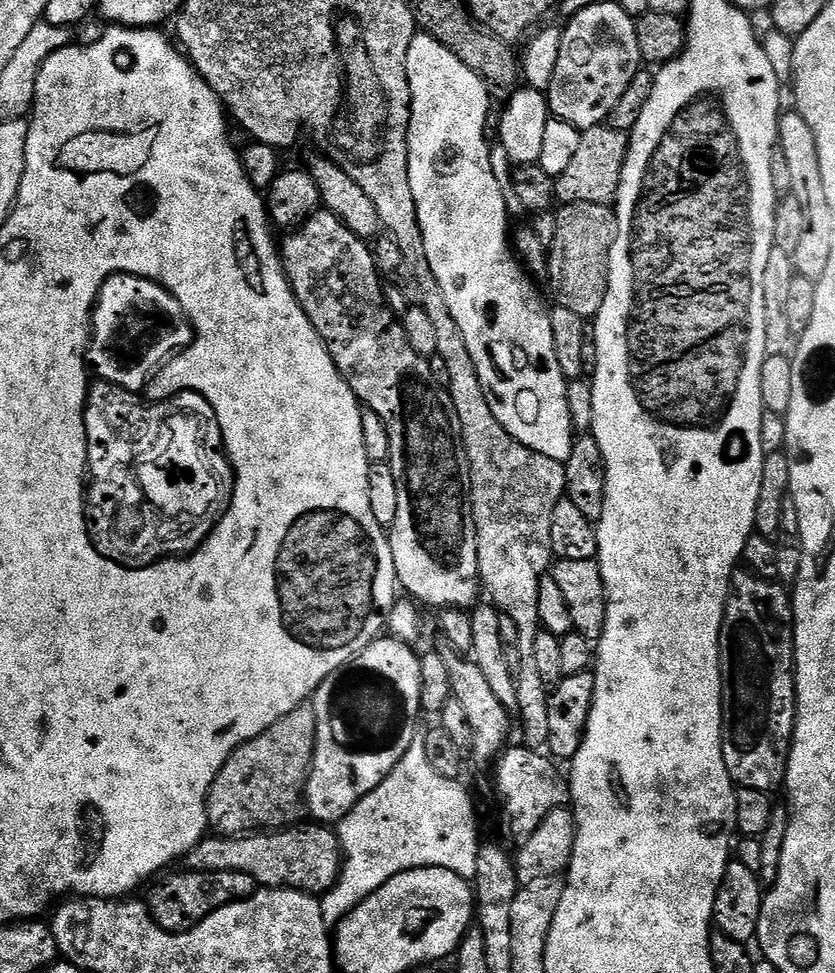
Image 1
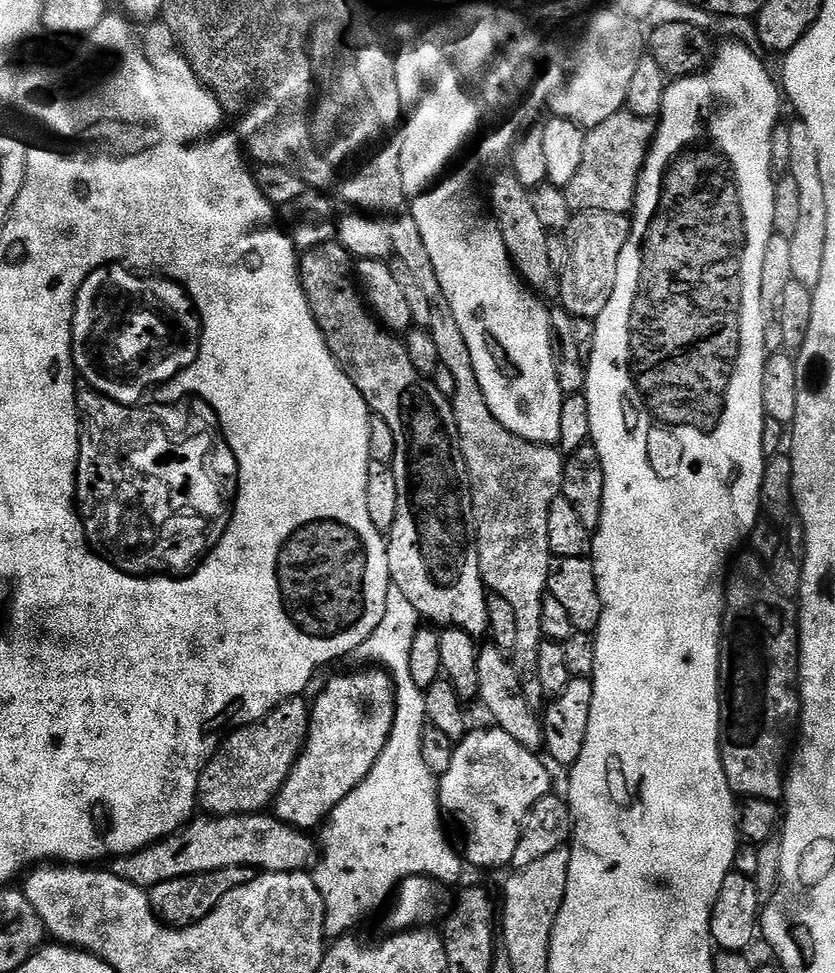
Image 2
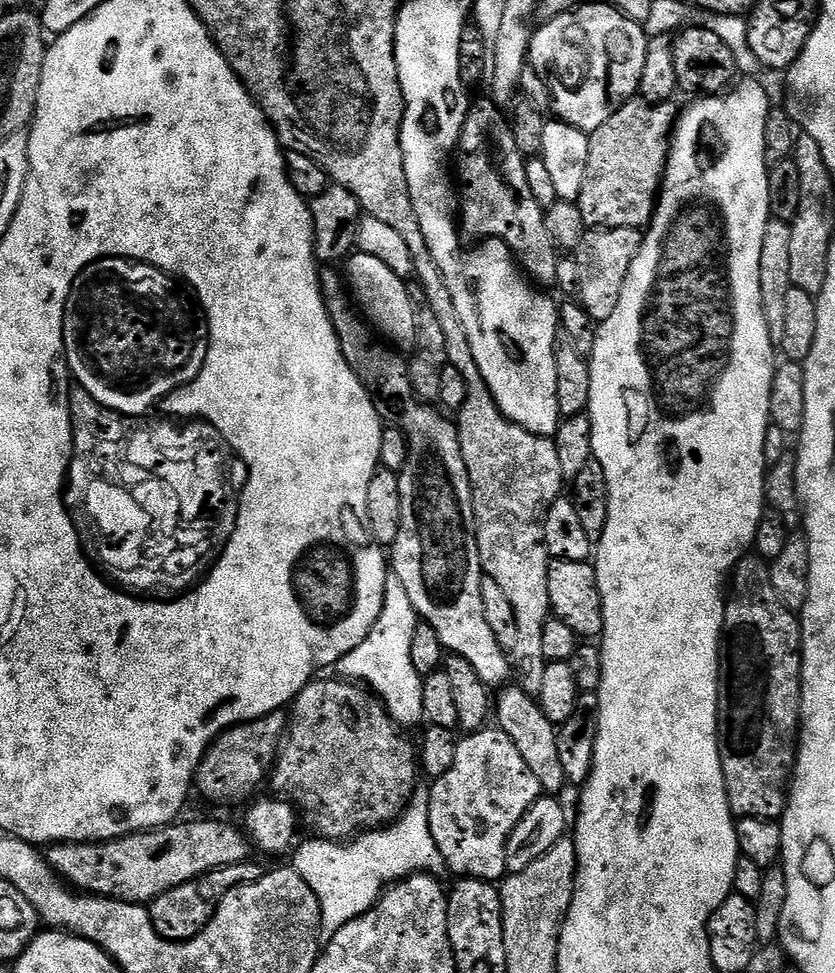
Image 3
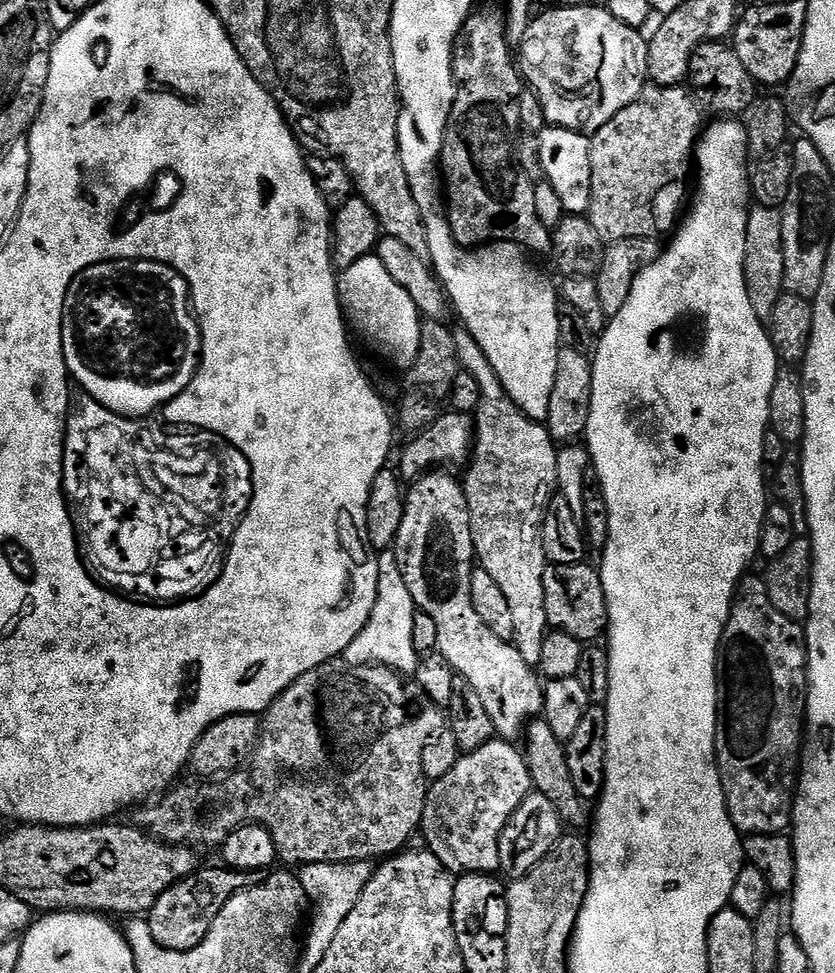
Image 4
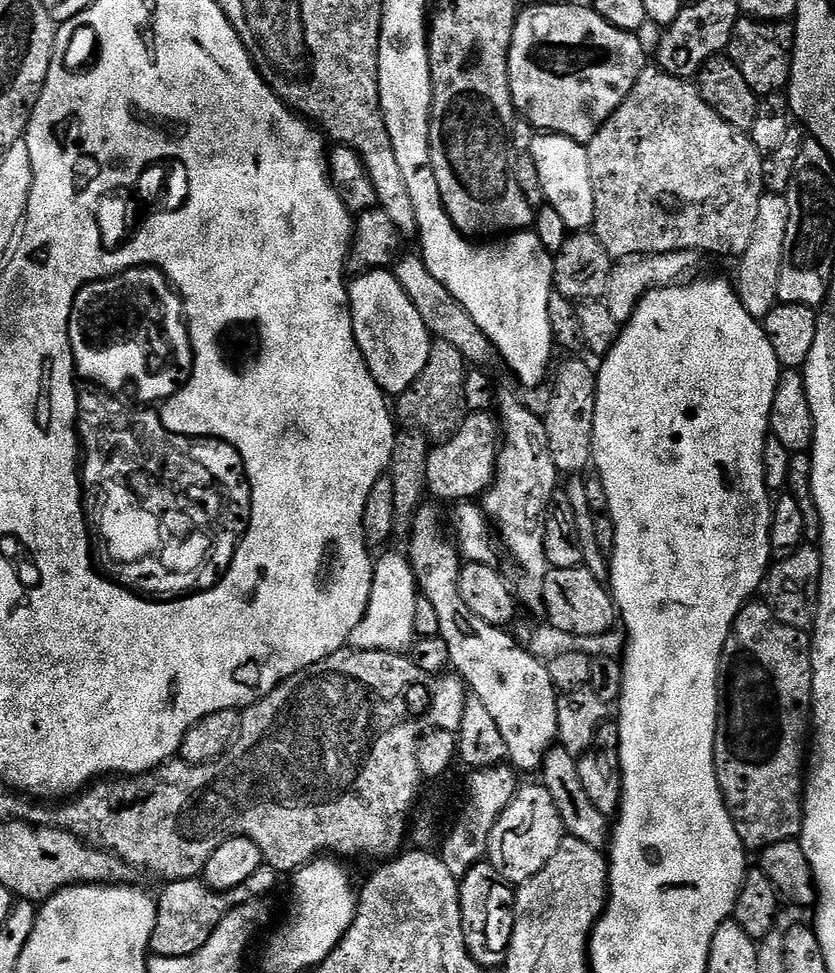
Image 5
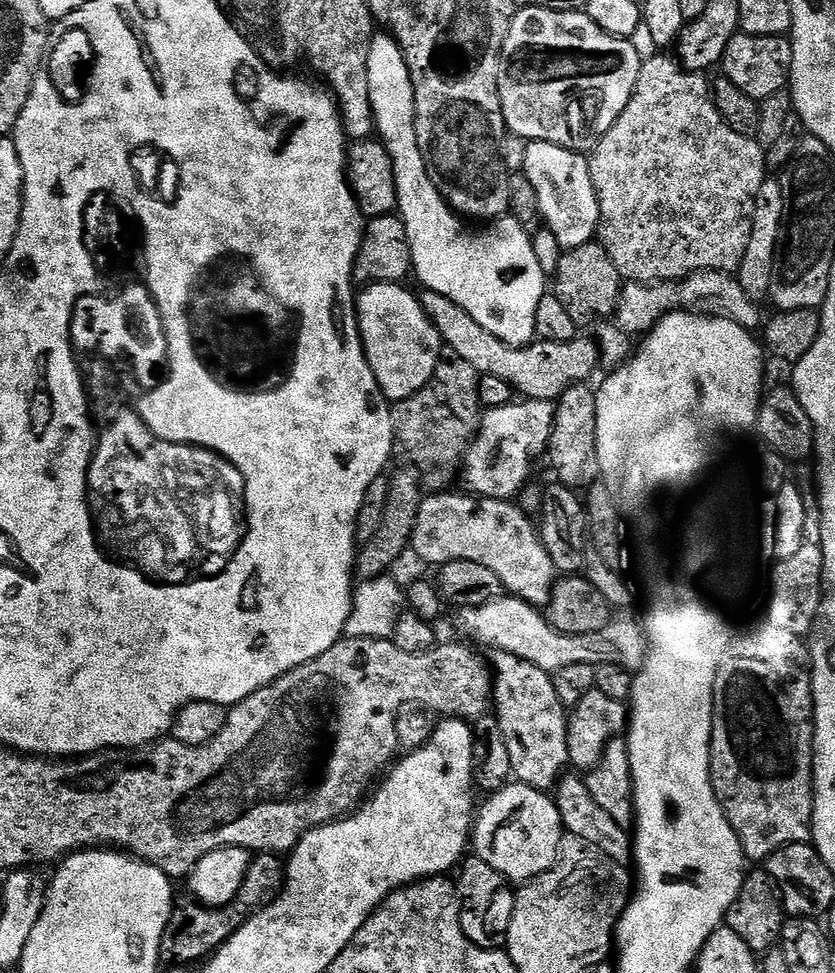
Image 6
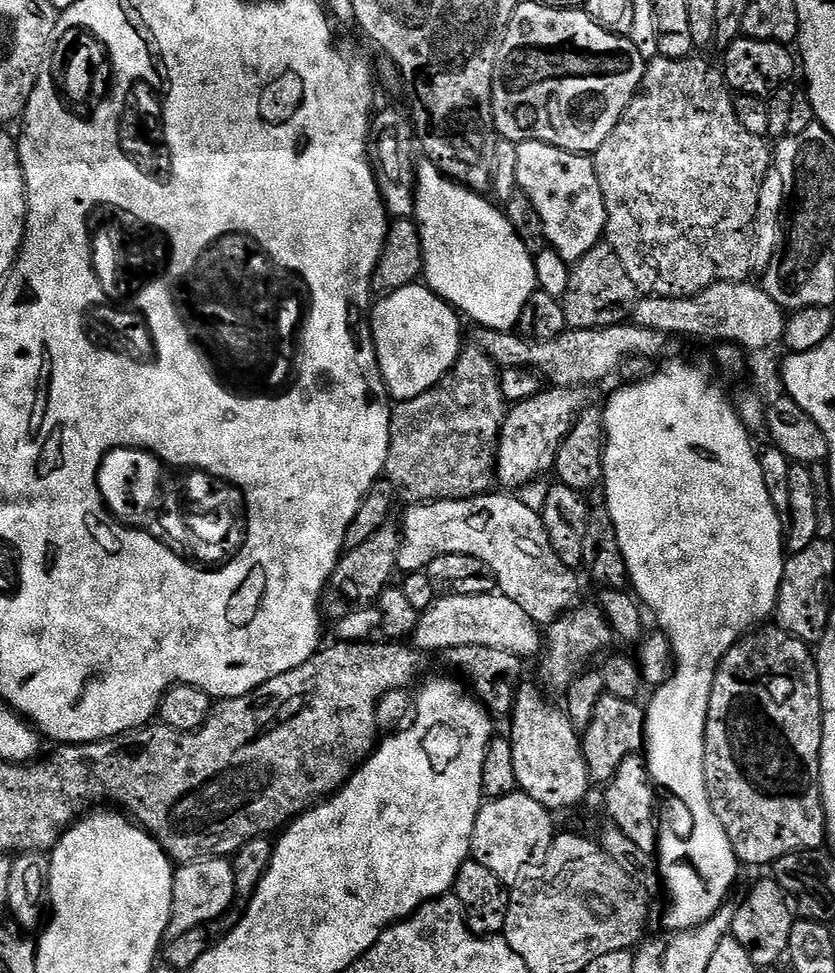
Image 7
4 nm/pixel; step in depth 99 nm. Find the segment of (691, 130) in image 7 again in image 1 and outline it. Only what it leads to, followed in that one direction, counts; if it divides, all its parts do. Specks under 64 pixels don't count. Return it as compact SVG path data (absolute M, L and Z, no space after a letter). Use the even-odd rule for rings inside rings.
M607 123L583 129L574 159L560 176L555 177L556 200L560 204L594 202L611 205L618 194L624 159L628 157L628 138L629 133L614 130Z

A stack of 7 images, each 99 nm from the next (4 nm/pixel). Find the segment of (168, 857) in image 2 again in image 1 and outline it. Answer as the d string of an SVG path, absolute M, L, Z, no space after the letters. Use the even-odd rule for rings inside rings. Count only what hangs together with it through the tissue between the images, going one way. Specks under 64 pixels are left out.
M308 822L305 828L289 826L279 830L260 830L255 834L242 836L209 835L200 841L194 850L190 850L186 857L187 867L194 872L241 872L250 874L261 889L266 888L293 888L299 892L309 894L323 894L329 892L336 880L340 877L342 853L340 850L340 837L331 827L315 822Z

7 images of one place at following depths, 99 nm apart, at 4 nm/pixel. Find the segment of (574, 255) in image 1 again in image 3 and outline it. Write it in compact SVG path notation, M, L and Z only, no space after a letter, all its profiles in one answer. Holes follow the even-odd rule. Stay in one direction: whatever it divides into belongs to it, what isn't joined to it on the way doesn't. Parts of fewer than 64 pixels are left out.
M598 228L585 231L578 249L578 302L584 307L586 314L590 314L592 320L602 322L610 318L610 314L614 314L614 306L618 306L618 298L622 294L622 286L630 270L630 262L634 262L638 254L641 239L641 233L634 228Z

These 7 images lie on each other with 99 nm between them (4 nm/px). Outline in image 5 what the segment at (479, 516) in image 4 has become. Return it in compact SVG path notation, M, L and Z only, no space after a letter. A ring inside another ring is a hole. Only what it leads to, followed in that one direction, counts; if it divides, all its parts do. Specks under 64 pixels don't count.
M501 387L496 393L496 408L498 409L498 423L502 433L502 447L500 456L496 459L496 478L492 481L488 491L482 497L482 507L494 521L499 535L508 543L516 564L525 572L520 585L515 585L514 591L519 603L524 604L538 618L544 616L544 579L549 570L549 562L544 553L544 511L548 509L550 498L558 490L558 473L554 466L554 458L550 454L550 438L546 438L546 426L539 415L536 416L511 392Z

